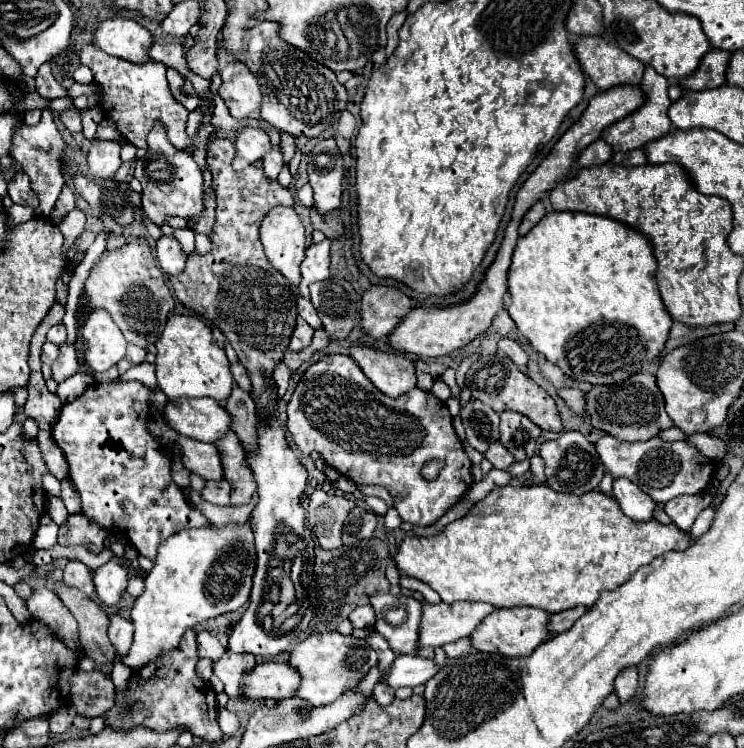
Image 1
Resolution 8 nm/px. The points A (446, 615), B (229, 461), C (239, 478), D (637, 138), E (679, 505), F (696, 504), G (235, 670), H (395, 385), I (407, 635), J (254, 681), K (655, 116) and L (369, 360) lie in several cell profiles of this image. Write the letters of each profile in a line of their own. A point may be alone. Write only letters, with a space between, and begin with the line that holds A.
A
B C
D K
E F
G
H L
I
J

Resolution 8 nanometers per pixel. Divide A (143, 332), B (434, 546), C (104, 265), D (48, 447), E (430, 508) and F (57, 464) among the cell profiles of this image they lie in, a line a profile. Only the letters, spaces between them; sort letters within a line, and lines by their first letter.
A C
B
D F
E

